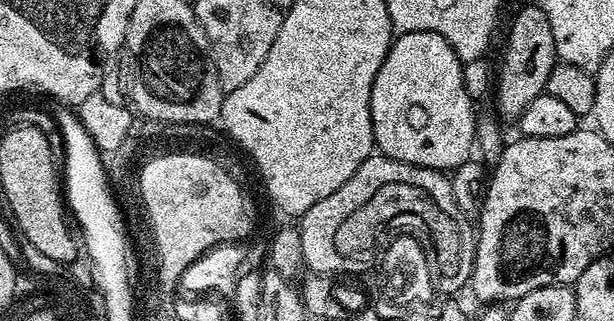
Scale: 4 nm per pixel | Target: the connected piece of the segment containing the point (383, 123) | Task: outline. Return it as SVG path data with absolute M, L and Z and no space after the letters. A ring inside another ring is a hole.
M410 31L399 34L393 40L378 75L374 75L374 87L370 95L370 115L372 116L372 140L375 148L383 156L421 165L427 169L451 171L466 163L473 156L476 144L477 111L472 110L474 98L466 95L462 83L464 70L460 56L434 31Z

